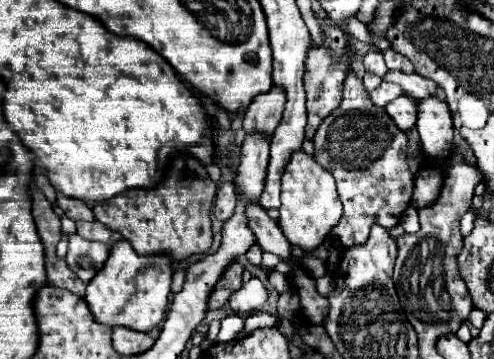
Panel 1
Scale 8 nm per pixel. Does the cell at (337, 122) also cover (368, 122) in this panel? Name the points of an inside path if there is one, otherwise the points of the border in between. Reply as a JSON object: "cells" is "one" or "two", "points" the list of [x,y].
{"cells":"one","points":[[352,120]]}

